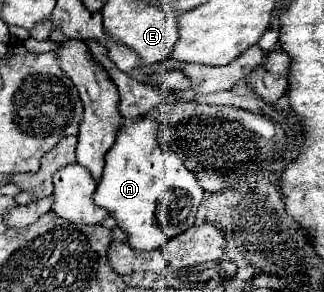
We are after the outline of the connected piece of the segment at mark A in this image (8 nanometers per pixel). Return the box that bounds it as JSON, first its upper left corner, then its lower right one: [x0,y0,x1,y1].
[94,116,204,252]

